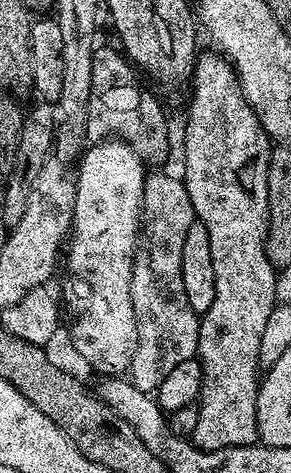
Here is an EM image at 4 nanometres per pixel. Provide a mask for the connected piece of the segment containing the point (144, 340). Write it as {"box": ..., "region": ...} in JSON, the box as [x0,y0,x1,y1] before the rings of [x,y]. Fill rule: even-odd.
{"box":[130,171,200,395],"region":[[[164,171],[149,172],[144,178],[142,244],[136,255],[130,283],[130,299],[134,303],[134,319],[138,323],[138,351],[134,351],[130,380],[134,387],[149,395],[155,394],[162,379],[166,379],[178,363],[186,363],[196,357],[200,330],[200,317],[186,300],[186,287],[182,284],[182,242],[186,239],[186,231],[190,231],[190,223],[196,220],[196,212],[183,180],[179,176],[171,177],[160,172]]]}

